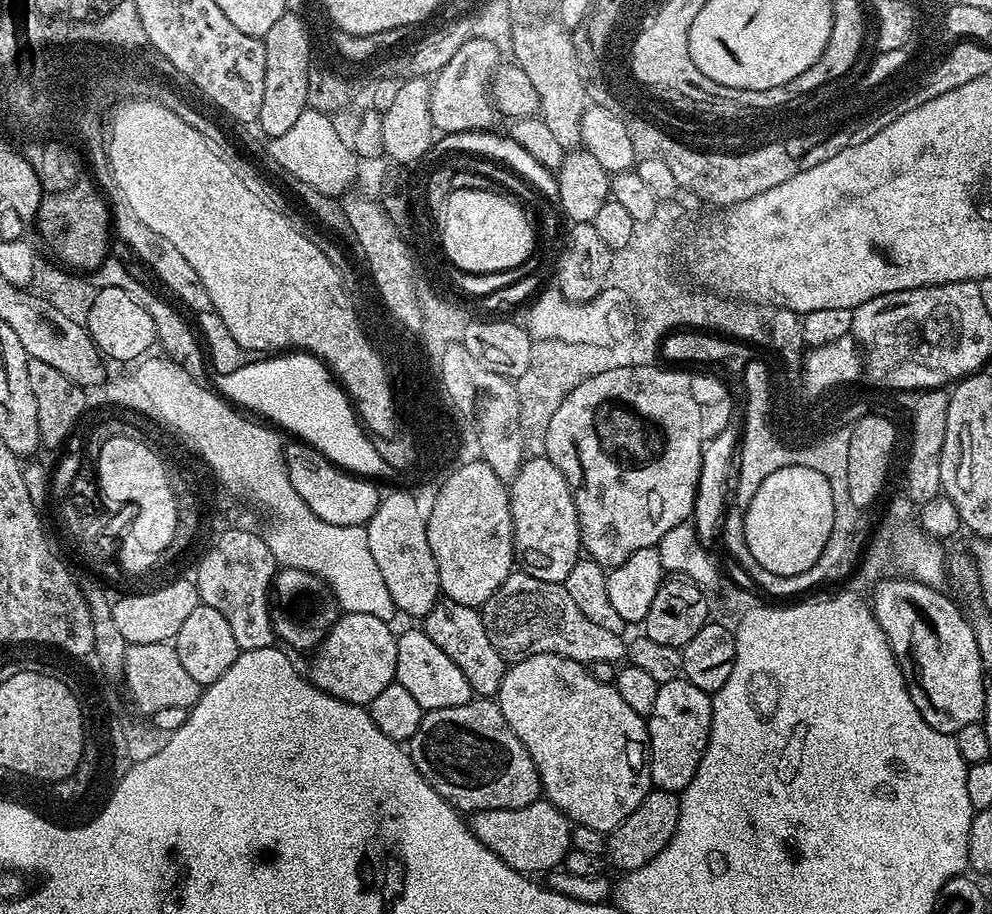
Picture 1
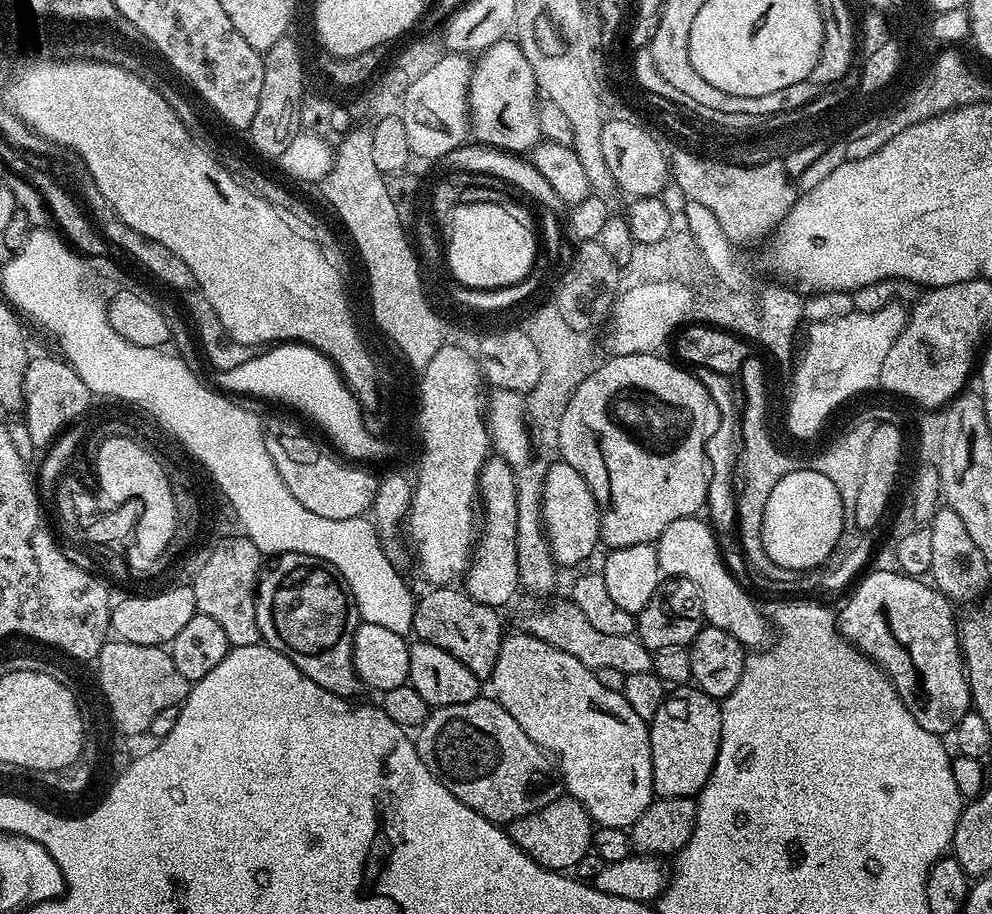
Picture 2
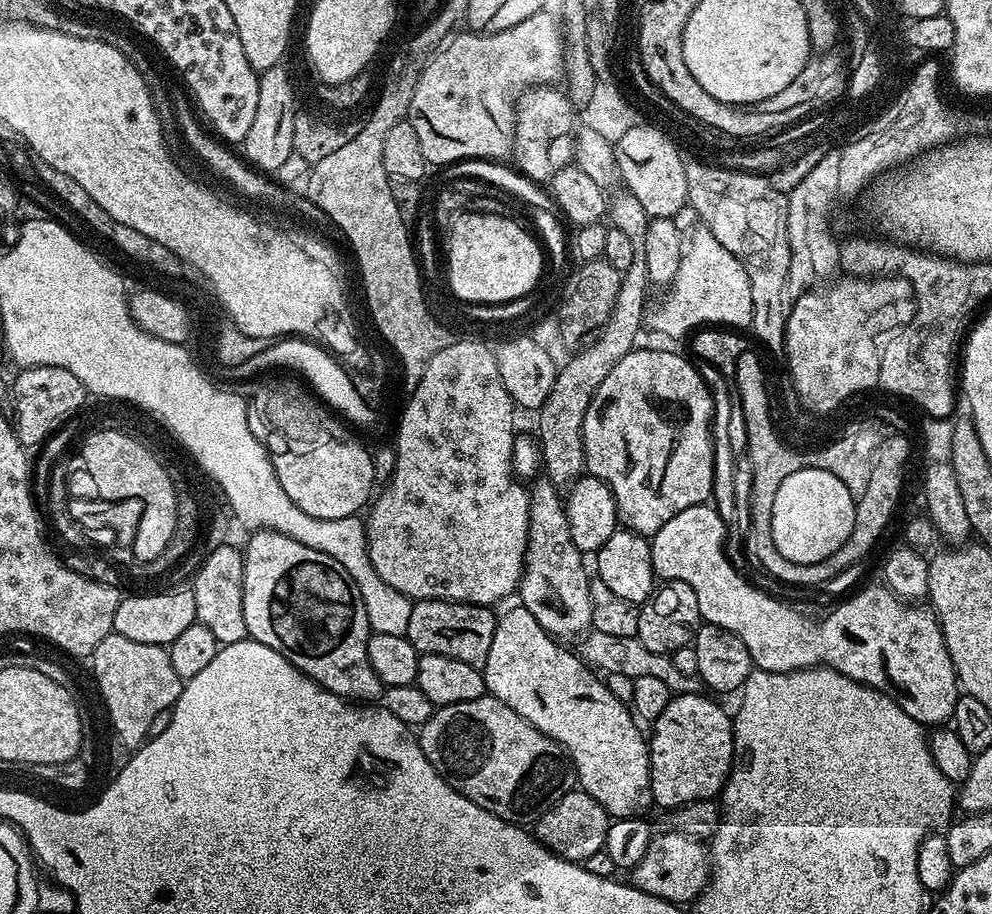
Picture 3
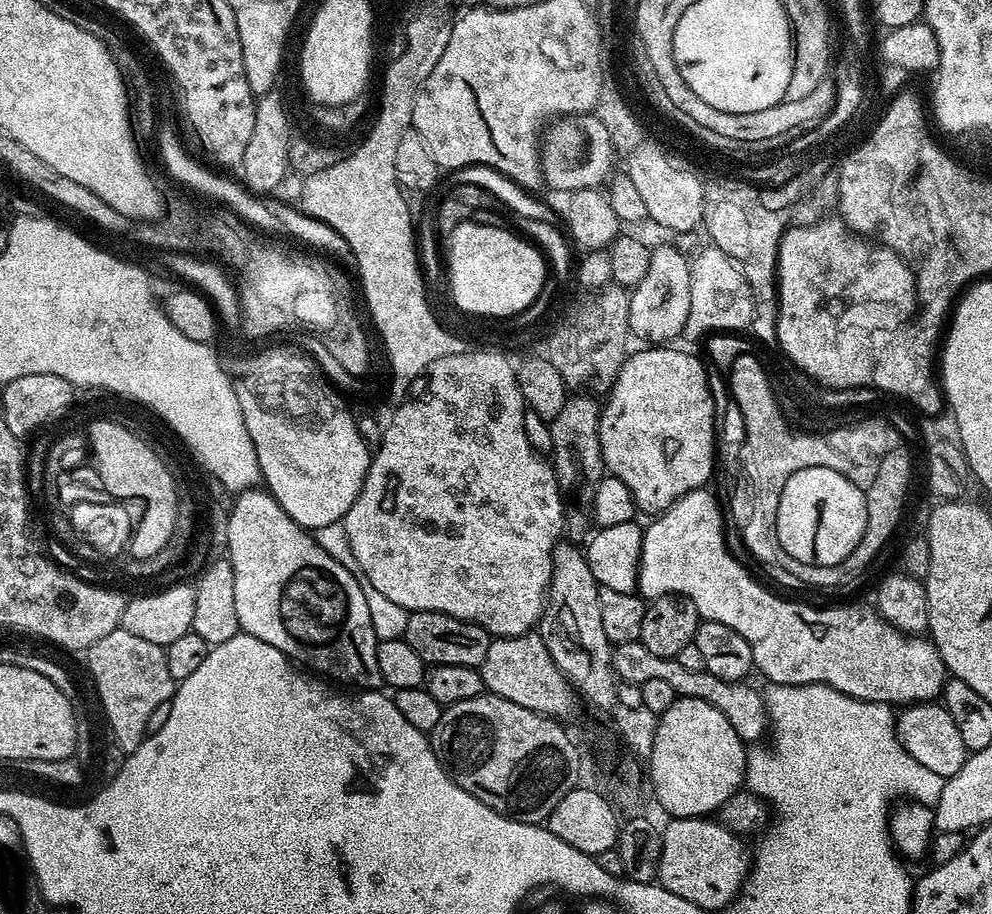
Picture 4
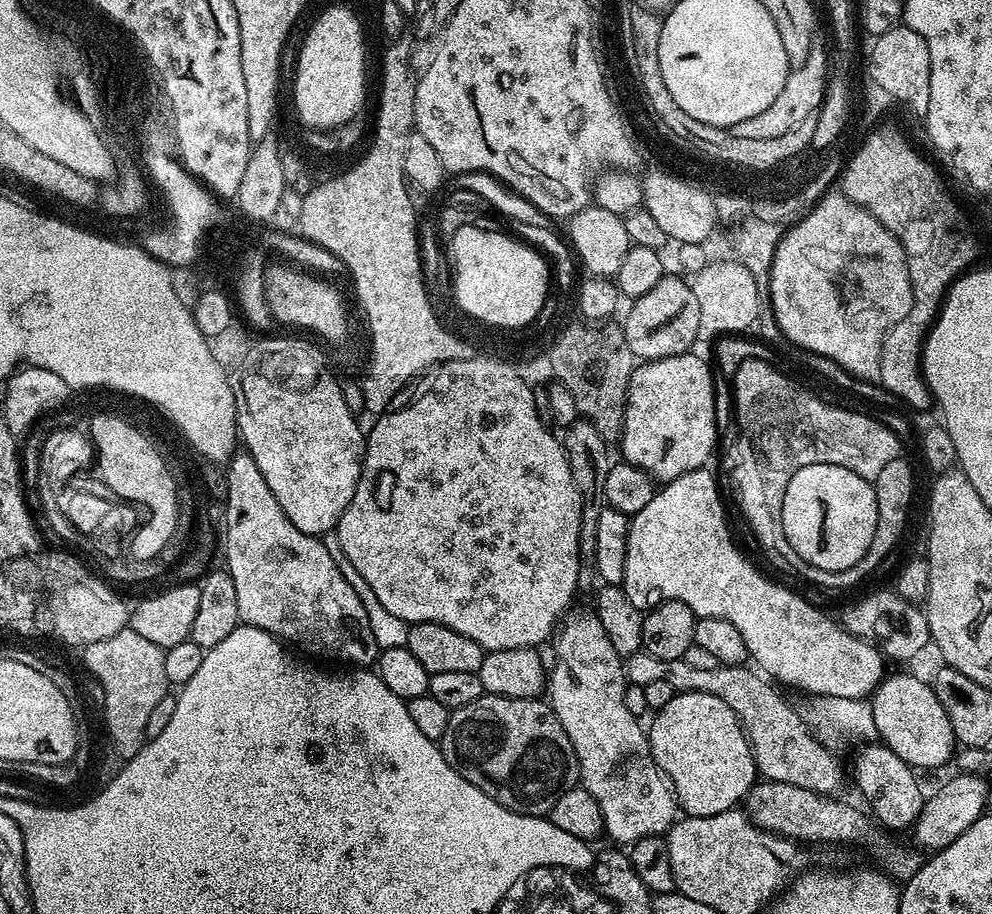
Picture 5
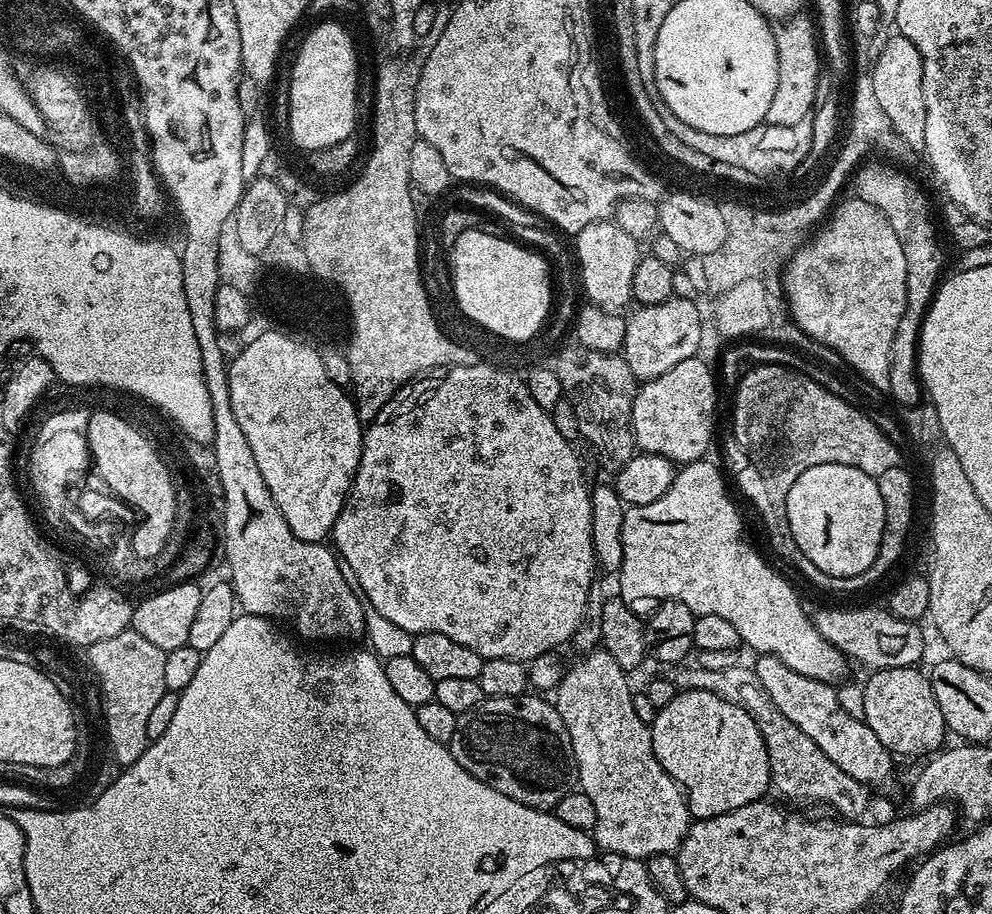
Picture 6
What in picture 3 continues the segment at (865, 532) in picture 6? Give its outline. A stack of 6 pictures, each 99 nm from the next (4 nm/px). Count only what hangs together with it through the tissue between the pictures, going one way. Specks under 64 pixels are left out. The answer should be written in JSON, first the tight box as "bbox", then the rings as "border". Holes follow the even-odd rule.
{"bbox":[772,468,857,564],"border":[[[801,468],[778,486],[772,511],[772,537],[782,558],[799,564],[830,558],[846,538],[852,536],[856,521],[857,497],[842,480],[827,470]]]}

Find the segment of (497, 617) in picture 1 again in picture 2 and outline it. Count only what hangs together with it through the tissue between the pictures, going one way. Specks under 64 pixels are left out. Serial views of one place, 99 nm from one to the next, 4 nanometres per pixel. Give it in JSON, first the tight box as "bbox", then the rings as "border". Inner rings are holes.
{"bbox":[522,599,652,676],"border":[[[567,599],[564,600],[558,601],[557,604],[548,604],[552,602],[537,603],[540,604],[537,608],[532,608],[525,614],[524,624],[522,624],[523,631],[542,642],[550,642],[554,646],[558,646],[558,650],[566,650],[566,654],[574,654],[574,658],[578,658],[578,662],[582,662],[587,668],[593,670],[602,666],[611,666],[613,670],[622,670],[625,676],[652,671],[652,652],[640,639],[635,635],[602,634],[602,630],[590,626],[589,620],[582,614],[582,610],[578,610],[576,604],[569,602]]]}

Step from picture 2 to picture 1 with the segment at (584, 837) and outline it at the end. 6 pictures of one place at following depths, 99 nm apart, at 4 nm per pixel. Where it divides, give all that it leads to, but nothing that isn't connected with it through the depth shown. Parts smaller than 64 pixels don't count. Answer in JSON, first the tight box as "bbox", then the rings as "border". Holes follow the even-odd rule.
{"bbox":[470,798,572,874],"border":[[[547,798],[530,802],[530,806],[510,810],[482,810],[470,816],[472,833],[506,866],[525,874],[547,874],[563,865],[566,854],[572,847],[572,829],[567,816]]]}

